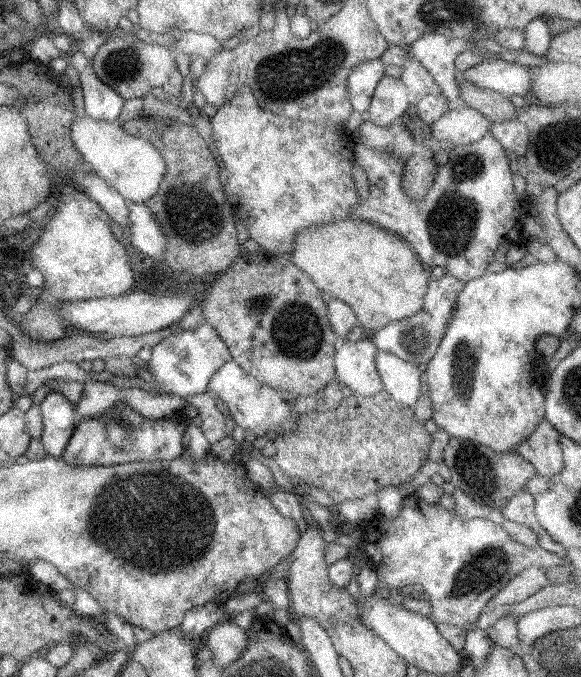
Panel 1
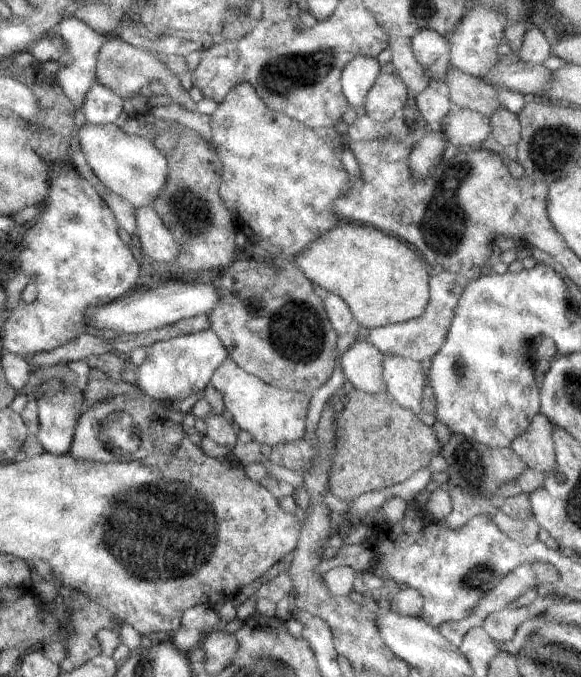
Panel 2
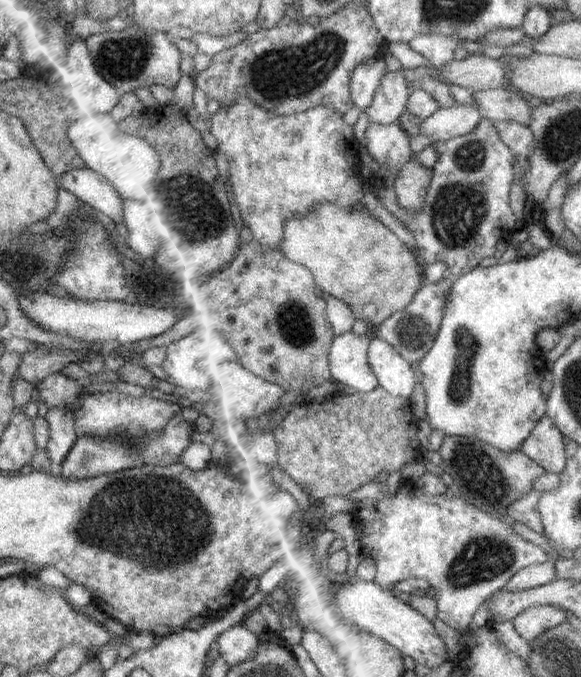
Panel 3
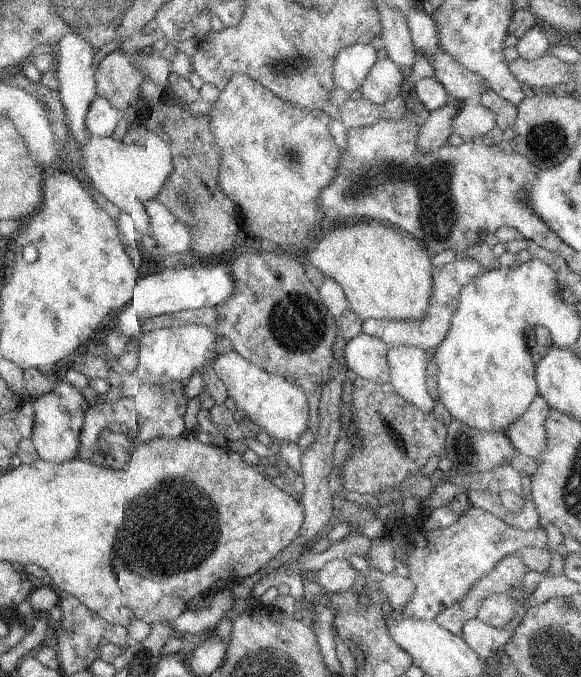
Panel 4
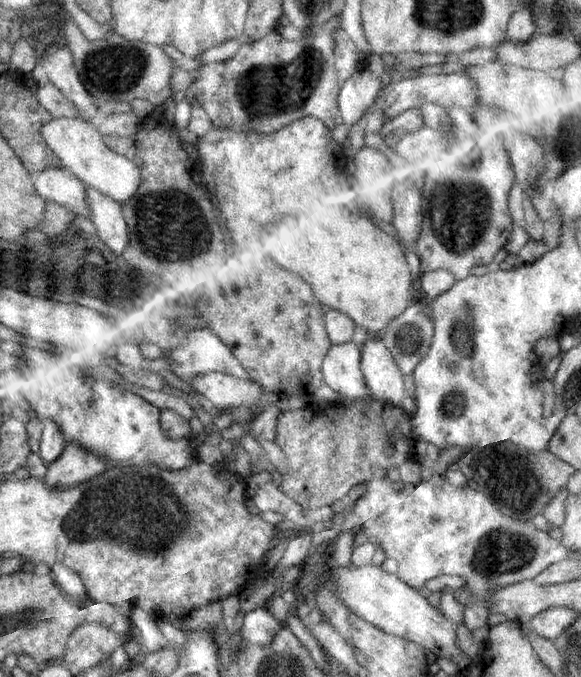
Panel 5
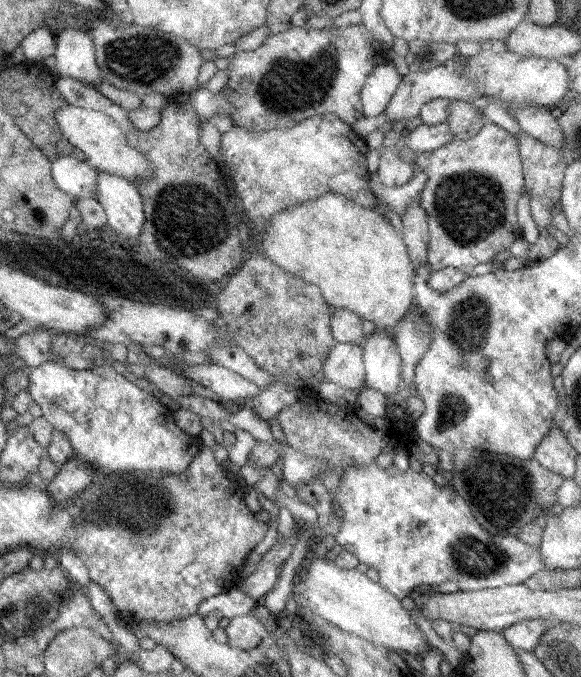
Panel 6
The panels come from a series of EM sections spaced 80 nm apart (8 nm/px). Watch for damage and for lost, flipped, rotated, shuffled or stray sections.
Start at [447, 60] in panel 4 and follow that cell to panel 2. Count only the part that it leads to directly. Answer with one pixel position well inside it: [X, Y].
[469, 93]

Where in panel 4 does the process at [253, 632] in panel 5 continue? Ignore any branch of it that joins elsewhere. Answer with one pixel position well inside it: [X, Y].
[206, 659]

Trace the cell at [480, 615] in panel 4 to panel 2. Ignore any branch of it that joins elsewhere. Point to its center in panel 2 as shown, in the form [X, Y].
[501, 625]

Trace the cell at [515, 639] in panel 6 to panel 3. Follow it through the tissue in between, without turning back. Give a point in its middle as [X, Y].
[531, 623]

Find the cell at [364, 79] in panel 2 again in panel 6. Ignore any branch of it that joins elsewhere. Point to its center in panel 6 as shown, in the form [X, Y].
[379, 89]

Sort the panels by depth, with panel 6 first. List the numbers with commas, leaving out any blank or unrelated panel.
6, 5, 3, 1, 2, 4

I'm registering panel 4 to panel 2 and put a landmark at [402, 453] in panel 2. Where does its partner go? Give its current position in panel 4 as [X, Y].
[403, 444]

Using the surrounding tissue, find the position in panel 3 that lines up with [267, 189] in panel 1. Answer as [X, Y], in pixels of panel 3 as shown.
[264, 183]

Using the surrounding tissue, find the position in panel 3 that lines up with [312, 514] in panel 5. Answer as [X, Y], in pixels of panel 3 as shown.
[315, 505]

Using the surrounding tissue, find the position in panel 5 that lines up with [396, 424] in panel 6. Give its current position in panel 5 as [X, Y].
[390, 427]

